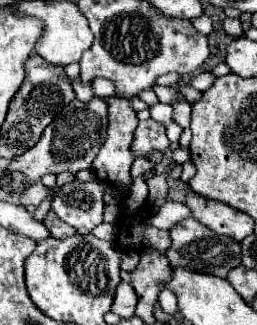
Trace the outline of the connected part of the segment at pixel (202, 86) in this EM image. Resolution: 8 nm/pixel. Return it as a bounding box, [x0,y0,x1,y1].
[188,74,216,92]

